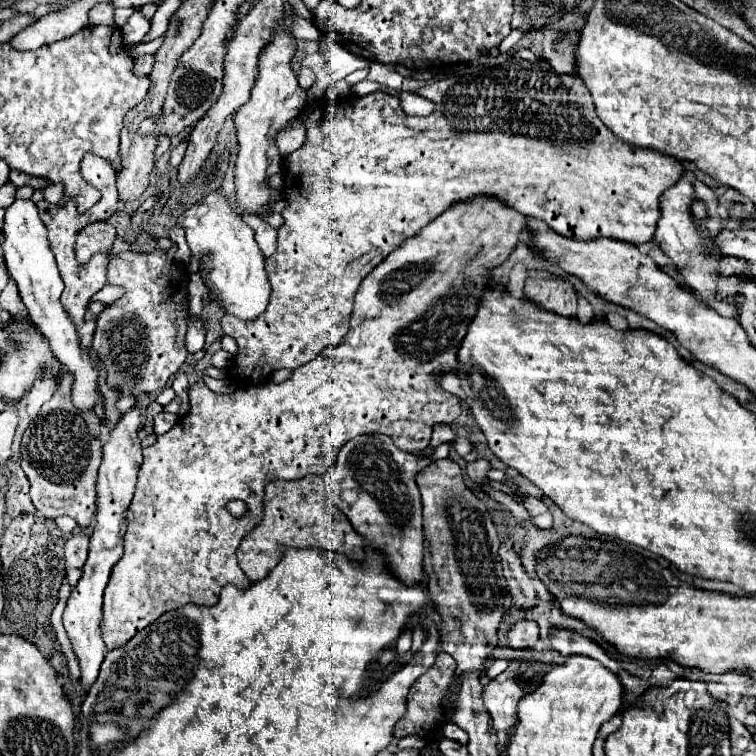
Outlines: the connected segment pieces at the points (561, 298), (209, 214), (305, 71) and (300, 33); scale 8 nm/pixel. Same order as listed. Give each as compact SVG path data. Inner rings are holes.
M528 276L526 286L524 286L524 298L532 300L544 310L550 310L568 318L576 316L578 294L572 288L572 284L568 284L566 280L558 276L552 276L550 280Z
M216 190L198 204L190 206L180 218L178 226L186 230L186 240L192 254L200 262L200 274L206 288L214 294L226 314L240 320L258 318L270 298L270 282L264 272L264 256L254 240L254 230L228 204L228 198Z
M302 68L302 70L300 70L300 74L298 74L298 84L300 84L300 88L308 90L308 88L314 84L314 80L316 80L316 72L314 72L314 70L310 70L310 68Z
M296 20L296 24L292 24L292 36L300 38L300 40L320 40L320 30L314 26L312 20Z

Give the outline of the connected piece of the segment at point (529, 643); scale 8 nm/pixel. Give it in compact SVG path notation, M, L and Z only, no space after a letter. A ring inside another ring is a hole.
M518 620L506 632L504 646L508 648L532 648L538 642L538 624L534 620Z

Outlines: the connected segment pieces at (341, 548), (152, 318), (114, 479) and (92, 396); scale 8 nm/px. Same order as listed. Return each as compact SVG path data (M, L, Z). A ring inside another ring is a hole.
M304 476L300 480L276 480L266 488L264 520L242 540L238 564L250 582L260 582L282 560L286 548L324 548L348 556L354 562L364 560L364 538L356 534L348 518L326 498L322 476Z
M96 222L80 230L78 240L76 240L76 258L80 264L86 264L98 250L106 250L110 254L110 264L108 264L108 282L126 288L126 294L108 306L96 320L96 332L92 340L92 350L100 356L106 374L108 374L108 384L122 390L122 392L156 392L162 390L168 380L180 370L180 366L186 360L186 348L184 348L184 334L188 330L188 294L186 294L186 284L188 276L176 262L170 262L166 258L164 250L156 250L152 254L138 254L138 252L120 252L118 256L112 254L112 242L114 242L114 226L110 222ZM182 292L182 300L176 296Z
M130 408L122 416L122 420L116 424L116 428L112 430L110 442L104 446L104 458L98 470L98 480L96 480L96 526L90 536L88 560L84 564L84 574L80 582L76 584L76 588L72 588L72 594L64 608L64 630L78 656L78 664L82 670L80 680L86 688L90 688L92 682L98 678L98 672L104 660L106 646L100 636L102 594L108 584L112 566L122 556L122 534L126 528L126 510L132 502L134 488L136 488L136 474L142 464L142 446L136 434L138 428L140 428L140 410Z
M14 200L12 206L6 208L2 248L4 248L6 268L12 280L18 284L20 298L30 312L32 324L36 324L38 332L48 340L52 354L62 364L62 370L74 378L72 380L72 404L82 412L84 410L94 412L96 406L102 404L102 394L98 390L100 388L98 366L92 360L90 352L80 346L80 336L76 332L76 326L72 324L72 318L68 316L68 312L64 312L64 306L60 304L64 282L60 280L56 260L52 256L52 248L46 238L44 224L32 200Z

